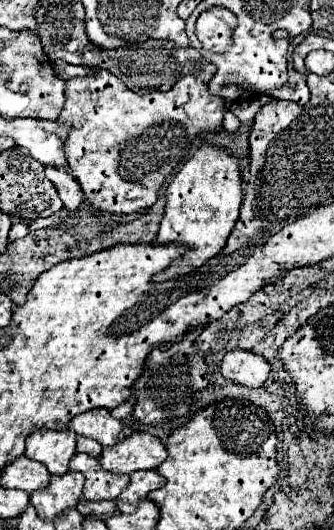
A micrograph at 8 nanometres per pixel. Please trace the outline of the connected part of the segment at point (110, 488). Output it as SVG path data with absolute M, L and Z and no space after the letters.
M75 453L69 463L71 471L81 471L85 475L83 497L89 501L117 499L117 495L129 485L129 475L113 475L105 471L99 459L89 457L87 453Z

